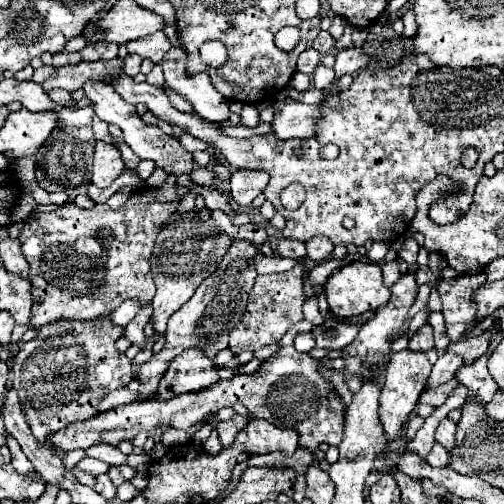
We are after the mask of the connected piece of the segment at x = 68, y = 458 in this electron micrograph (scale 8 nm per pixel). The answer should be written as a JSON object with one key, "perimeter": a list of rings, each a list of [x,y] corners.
{"perimeter":[[[76,449],[66,453],[62,462],[68,470],[72,470],[80,459],[86,457],[86,451],[83,449]]]}

